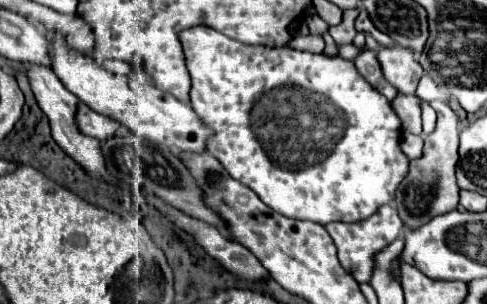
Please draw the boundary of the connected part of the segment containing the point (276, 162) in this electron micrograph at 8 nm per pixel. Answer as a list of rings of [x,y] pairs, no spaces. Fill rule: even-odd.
[[[204,26],[182,30],[178,34],[178,38],[182,42],[186,64],[188,64],[190,76],[192,76],[190,104],[192,104],[194,112],[198,114],[198,118],[202,120],[202,124],[214,132],[206,142],[206,150],[214,158],[220,160],[220,164],[230,172],[230,176],[234,180],[248,186],[264,204],[268,204],[270,208],[274,208],[276,212],[280,212],[282,216],[288,216],[288,218],[312,220],[312,222],[318,222],[318,224],[328,224],[328,222],[366,220],[380,206],[390,204],[394,200],[396,188],[406,178],[408,164],[410,164],[410,160],[406,158],[406,154],[400,148],[400,118],[392,110],[390,102],[378,90],[374,90],[366,80],[362,80],[362,76],[358,74],[354,62],[344,60],[340,56],[330,58],[330,56],[324,56],[324,54],[310,54],[310,52],[292,50],[292,48],[286,48],[286,46],[284,48],[248,46],[248,44],[232,40],[232,38],[212,30],[212,28],[204,28]]]

